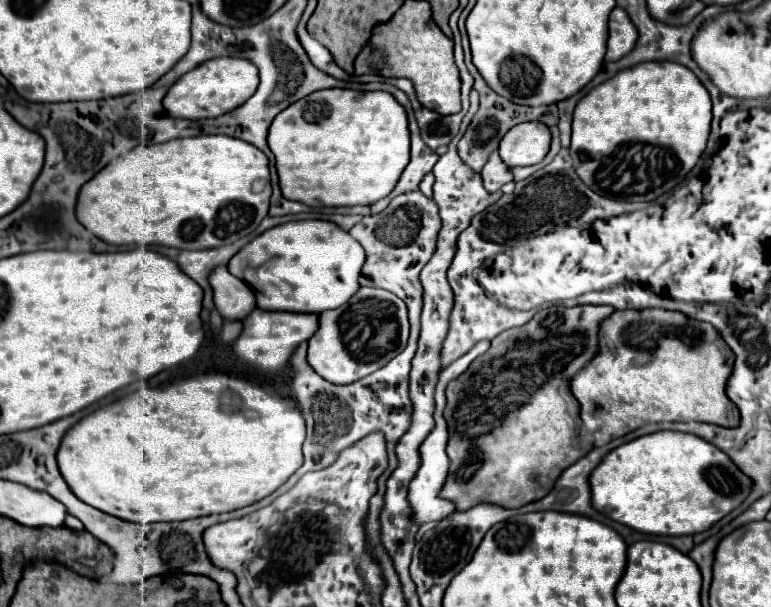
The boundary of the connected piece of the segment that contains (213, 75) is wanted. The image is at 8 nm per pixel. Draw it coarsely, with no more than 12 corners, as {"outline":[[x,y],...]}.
{"outline":[[239,57],[201,63],[173,83],[163,107],[177,119],[219,117],[259,85]]}

